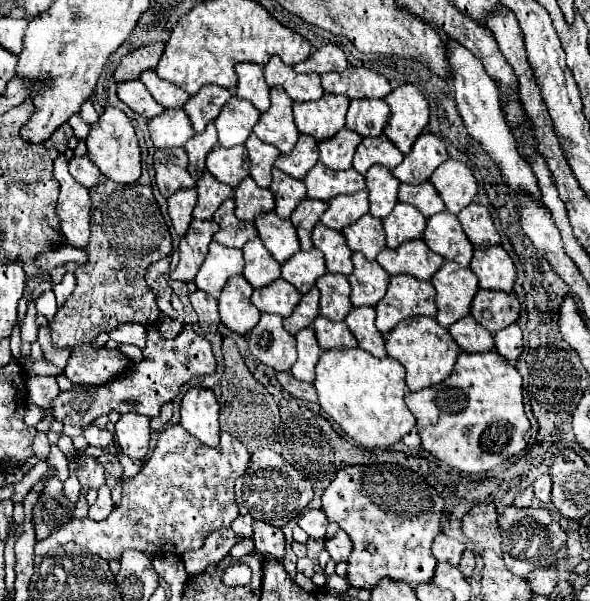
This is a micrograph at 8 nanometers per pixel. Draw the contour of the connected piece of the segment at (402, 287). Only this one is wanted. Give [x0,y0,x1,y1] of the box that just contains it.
[376,274,436,334]

